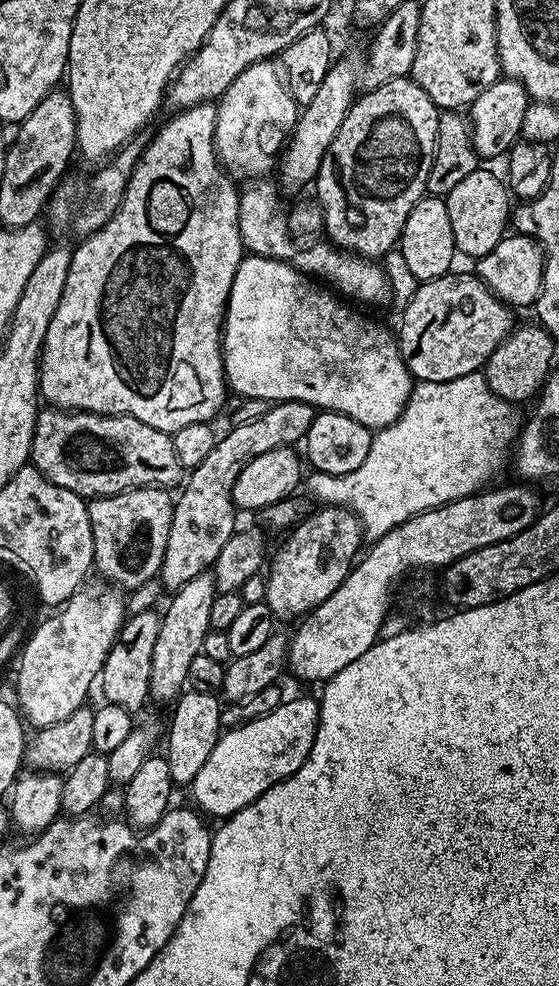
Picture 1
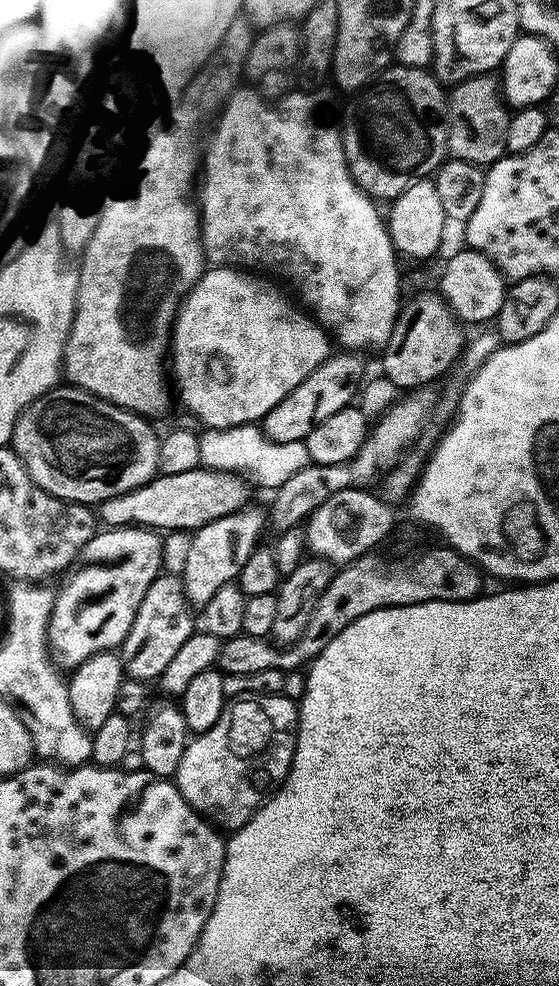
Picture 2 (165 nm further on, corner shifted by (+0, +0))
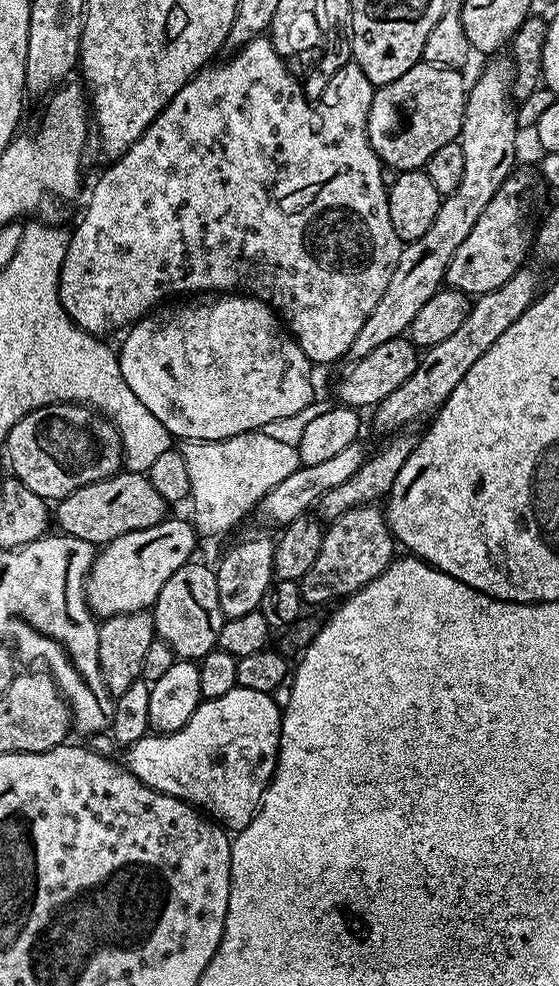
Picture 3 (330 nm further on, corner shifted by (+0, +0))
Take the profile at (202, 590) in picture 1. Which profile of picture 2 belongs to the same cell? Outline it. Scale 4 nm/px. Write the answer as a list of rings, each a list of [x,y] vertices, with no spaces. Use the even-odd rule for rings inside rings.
[[[255,506],[240,508],[234,514],[228,514],[226,518],[218,518],[206,526],[195,529],[190,542],[190,554],[187,555],[187,563],[182,579],[184,592],[188,596],[189,605],[203,606],[218,594],[227,584],[233,583],[239,577],[242,566],[246,566],[246,558],[257,551],[260,540],[260,531],[264,524],[269,523],[270,516]]]

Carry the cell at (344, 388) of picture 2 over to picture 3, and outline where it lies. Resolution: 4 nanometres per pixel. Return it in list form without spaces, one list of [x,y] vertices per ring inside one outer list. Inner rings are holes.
[[[501,56],[493,57],[484,68],[478,80],[469,87],[467,105],[464,108],[463,130],[460,131],[459,144],[462,146],[465,169],[462,181],[456,190],[443,197],[438,214],[425,234],[401,247],[398,266],[390,276],[390,282],[378,298],[378,306],[366,318],[358,338],[354,338],[351,355],[359,358],[370,354],[374,346],[382,342],[401,339],[414,322],[418,310],[430,302],[435,292],[443,287],[446,266],[453,257],[454,250],[470,234],[482,210],[490,198],[501,188],[505,178],[513,173],[516,158],[516,111],[511,99],[512,63]]]

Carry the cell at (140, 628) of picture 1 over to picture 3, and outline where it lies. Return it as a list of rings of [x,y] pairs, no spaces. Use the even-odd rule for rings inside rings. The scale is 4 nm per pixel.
[[[189,562],[174,571],[150,608],[156,635],[172,647],[182,660],[201,661],[219,645],[220,631],[225,622],[222,602],[218,602],[216,573],[204,564]]]

